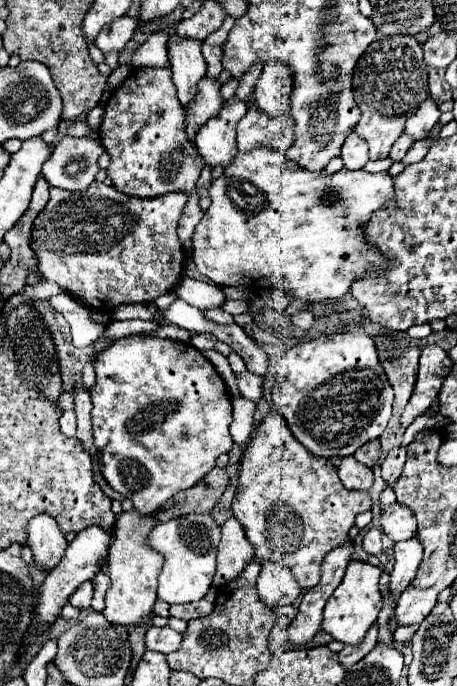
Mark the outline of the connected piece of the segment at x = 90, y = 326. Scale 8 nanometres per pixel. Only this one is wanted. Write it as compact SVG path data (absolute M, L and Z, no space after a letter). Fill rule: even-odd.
M57 295L57 297L51 297L49 301L67 319L71 327L73 345L77 347L93 345L105 333L107 327L103 323L93 321L91 309L83 301L75 299L73 295Z

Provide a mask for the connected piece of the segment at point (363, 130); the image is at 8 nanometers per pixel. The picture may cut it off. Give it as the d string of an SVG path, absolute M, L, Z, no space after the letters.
M389 35L377 37L359 57L353 69L353 97L361 109L361 119L355 127L369 143L369 159L385 159L393 143L405 129L407 117L427 99L427 65L423 65L423 51L415 37Z

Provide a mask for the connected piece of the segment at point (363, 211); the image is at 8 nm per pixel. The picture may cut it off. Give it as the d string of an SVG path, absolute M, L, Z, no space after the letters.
M255 147L247 153L239 151L235 155L235 159L227 165L227 169L223 171L223 175L219 179L213 181L209 195L211 195L211 207L209 211L203 215L201 223L197 225L195 233L193 233L193 263L199 269L201 275L209 277L215 285L219 287L227 287L227 285L245 285L247 287L247 277L257 281L261 287L267 287L267 281L271 281L273 285L277 285L279 289L283 289L285 293L293 295L295 299L303 299L303 301L323 301L323 299L341 299L353 285L355 277L365 275L367 269L385 269L387 259L367 243L365 239L365 223L371 219L373 211L381 209L387 201L393 199L393 177L389 173L365 173L363 169L359 171L349 171L349 169L341 169L335 175L327 175L325 171L305 171L305 169L289 169L285 165L291 165L289 161L283 161L283 155L271 147Z

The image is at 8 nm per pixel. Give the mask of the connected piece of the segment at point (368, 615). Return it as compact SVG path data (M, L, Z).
M363 561L349 563L343 583L335 589L335 593L331 595L331 601L327 603L325 619L323 619L323 631L329 633L335 641L341 641L345 645L361 645L369 627L377 621L383 605L383 597L379 593L381 573L383 573L381 569Z

